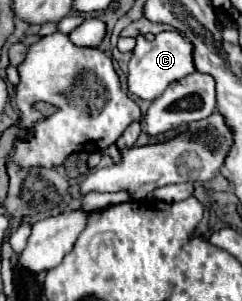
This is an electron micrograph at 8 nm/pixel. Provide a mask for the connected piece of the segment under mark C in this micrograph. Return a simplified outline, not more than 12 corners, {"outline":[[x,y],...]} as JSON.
{"outline":[[176,29],[136,37],[128,89],[154,101],[190,73],[194,45]]}

